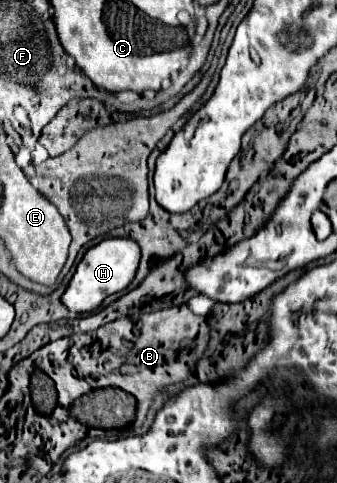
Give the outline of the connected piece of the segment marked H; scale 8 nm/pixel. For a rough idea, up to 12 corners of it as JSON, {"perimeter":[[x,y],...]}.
{"perimeter":[[102,240],[80,260],[62,304],[98,308],[132,282],[140,248]]}

